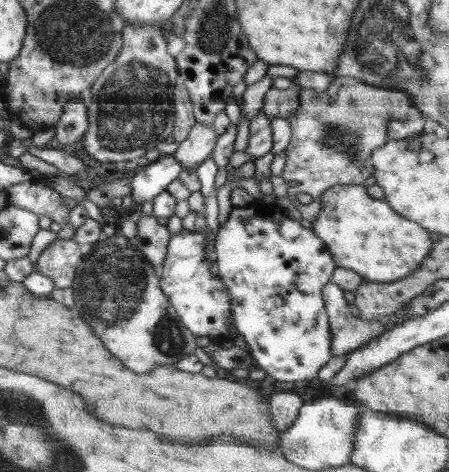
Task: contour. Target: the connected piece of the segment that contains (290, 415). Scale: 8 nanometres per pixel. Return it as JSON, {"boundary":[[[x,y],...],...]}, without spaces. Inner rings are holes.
{"boundary":[[[282,390],[271,395],[269,412],[271,422],[277,431],[285,431],[294,425],[295,419],[301,413],[303,399],[297,393]]]}

